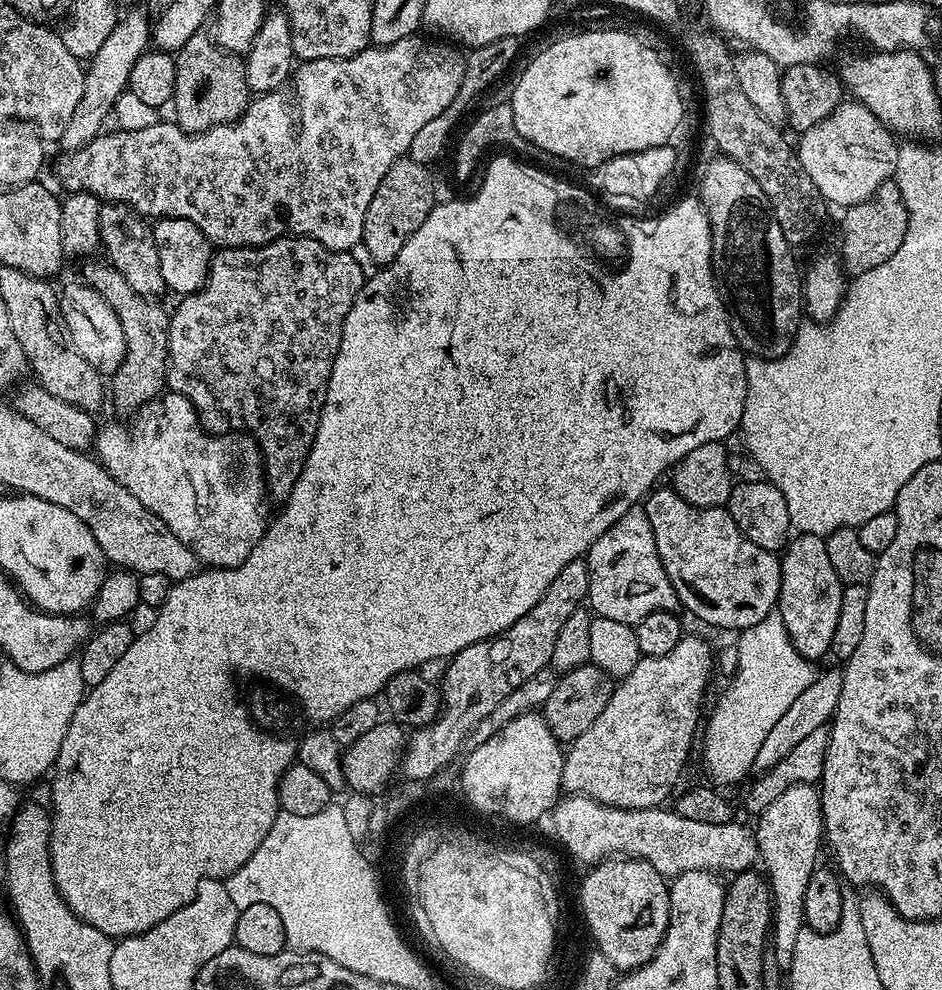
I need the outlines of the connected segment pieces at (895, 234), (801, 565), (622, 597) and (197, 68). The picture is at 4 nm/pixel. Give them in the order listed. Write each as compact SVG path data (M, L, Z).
M895 179L878 186L870 199L843 209L842 215L838 260L849 277L866 274L866 270L886 262L886 258L891 258L898 246L902 246L902 238L906 238L908 211L902 198L902 190L898 190Z
M806 534L793 535L780 556L780 591L778 593L778 611L786 630L790 634L790 642L808 660L819 661L819 656L828 656L834 642L834 629L838 626L838 610L842 606L842 590L838 574L834 574L834 565L826 555L826 539L823 536Z
M643 507L626 510L626 514L590 546L586 559L590 574L586 604L596 616L635 626L646 614L677 607L676 591L662 566L662 558L658 558L654 530L650 530L650 518L646 518Z
M201 30L182 46L176 57L176 77L174 78L174 94L172 95L171 111L176 111L175 123L183 132L205 132L214 126L234 124L248 108L250 89L246 82L244 60L235 52L227 52L223 46L216 43L207 31Z

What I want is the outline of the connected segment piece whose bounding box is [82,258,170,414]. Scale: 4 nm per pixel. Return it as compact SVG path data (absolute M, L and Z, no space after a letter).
M92 258L84 268L83 283L92 288L118 314L118 322L122 322L122 334L126 338L124 357L116 372L110 376L110 404L120 412L135 414L152 400L157 399L165 391L168 378L168 321L169 309L164 309L159 299L138 294L138 290L130 287L130 282L118 274L114 265L107 259Z

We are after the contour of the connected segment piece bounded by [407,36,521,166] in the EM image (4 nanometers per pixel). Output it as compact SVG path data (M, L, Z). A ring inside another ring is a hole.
M507 36L498 38L498 42L490 42L481 48L473 48L467 53L462 86L458 90L454 102L450 102L450 106L446 106L446 110L442 110L442 114L438 114L438 118L433 118L428 125L422 126L422 131L419 134L414 134L414 142L410 142L407 159L425 166L432 166L432 163L443 154L444 147L447 146L448 139L451 138L452 131L456 128L456 123L463 118L464 111L472 104L472 99L483 88L490 87L511 66L512 59L520 52L520 44L521 41L517 37Z

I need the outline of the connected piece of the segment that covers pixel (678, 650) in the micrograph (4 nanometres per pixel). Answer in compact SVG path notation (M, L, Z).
M685 634L681 636L678 646L674 646L674 650L670 650L670 654L662 654L661 656L641 656L638 666L634 666L634 670L630 670L630 674L626 674L612 689L612 697L610 702L606 702L606 710L602 710L602 714L598 714L598 718L594 718L594 722L590 725L590 730L586 730L586 734L582 734L577 740L571 741L570 747L564 754L564 769L562 770L563 791L568 794L577 796L589 796L603 804L609 804L615 808L658 808L665 803L664 800L672 792L672 787L680 780L680 775L684 772L684 763L688 760L688 755L692 752L692 739L697 739L698 729L702 724L702 716L700 720L700 707L704 704L704 691L708 688L708 675L712 672L712 648L700 636L691 636Z

